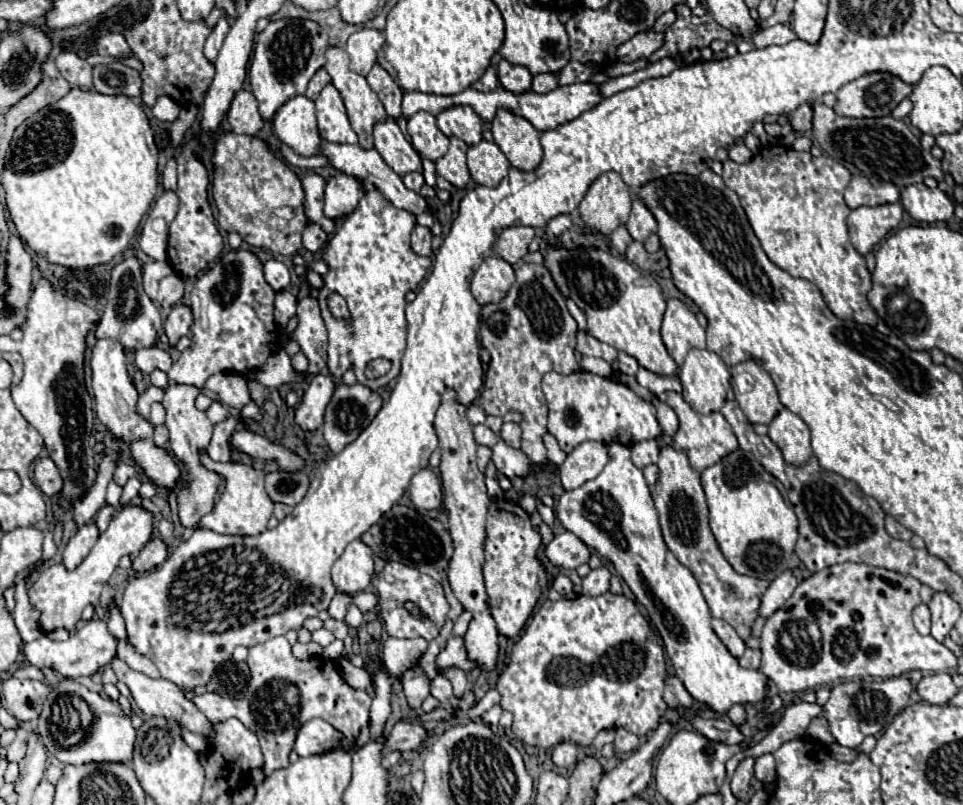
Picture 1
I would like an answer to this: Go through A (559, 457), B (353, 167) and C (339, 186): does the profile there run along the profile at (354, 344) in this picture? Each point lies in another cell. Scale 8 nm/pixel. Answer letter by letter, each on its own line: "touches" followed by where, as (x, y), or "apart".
A: apart
B: touches (392, 203)
C: touches (357, 205)

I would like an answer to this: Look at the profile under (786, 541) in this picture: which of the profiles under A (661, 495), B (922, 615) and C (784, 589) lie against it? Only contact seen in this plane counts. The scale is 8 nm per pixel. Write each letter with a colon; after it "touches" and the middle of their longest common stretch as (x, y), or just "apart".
A: touches (718, 542)
B: apart
C: touches (778, 575)

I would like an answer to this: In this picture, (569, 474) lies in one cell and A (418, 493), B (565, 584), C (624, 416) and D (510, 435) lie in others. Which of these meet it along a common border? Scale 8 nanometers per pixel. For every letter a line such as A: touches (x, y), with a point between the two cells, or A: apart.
A: apart
B: apart
C: touches (585, 441)
D: apart

